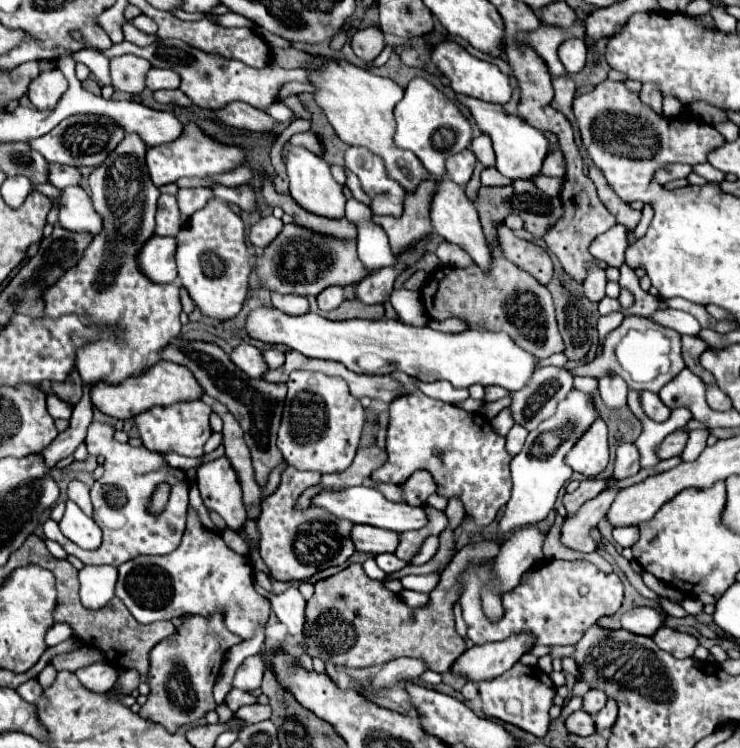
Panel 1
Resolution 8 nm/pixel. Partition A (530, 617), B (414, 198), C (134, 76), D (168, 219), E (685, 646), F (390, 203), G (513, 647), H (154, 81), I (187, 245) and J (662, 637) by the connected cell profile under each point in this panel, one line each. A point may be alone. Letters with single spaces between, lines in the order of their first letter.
A
B
C
D
E J
F
G
H
I

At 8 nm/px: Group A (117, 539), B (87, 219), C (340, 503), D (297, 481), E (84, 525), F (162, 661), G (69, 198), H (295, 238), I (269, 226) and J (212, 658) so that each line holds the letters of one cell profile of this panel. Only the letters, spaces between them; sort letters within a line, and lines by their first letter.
A
B G
C
D
E
F J
H
I

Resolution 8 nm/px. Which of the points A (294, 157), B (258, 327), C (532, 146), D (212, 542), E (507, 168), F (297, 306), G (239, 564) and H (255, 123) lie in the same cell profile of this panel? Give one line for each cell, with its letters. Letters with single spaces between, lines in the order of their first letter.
A
B
C E
D G
F
H

